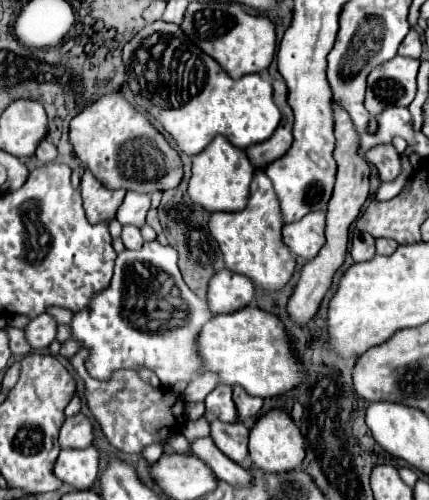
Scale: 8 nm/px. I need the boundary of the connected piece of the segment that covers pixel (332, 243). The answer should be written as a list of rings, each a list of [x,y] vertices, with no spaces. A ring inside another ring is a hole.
[[[335,106],[335,138],[337,138],[337,146],[335,146],[337,182],[327,206],[327,244],[313,260],[309,260],[301,268],[299,282],[287,302],[287,314],[299,328],[307,326],[309,320],[313,320],[313,316],[317,314],[319,304],[333,282],[333,274],[345,260],[347,244],[349,244],[349,226],[355,222],[355,218],[361,212],[361,206],[369,196],[369,164],[365,162],[365,158],[357,156],[357,134],[353,134],[353,124],[349,122],[349,116],[343,110],[337,110],[337,106]]]

